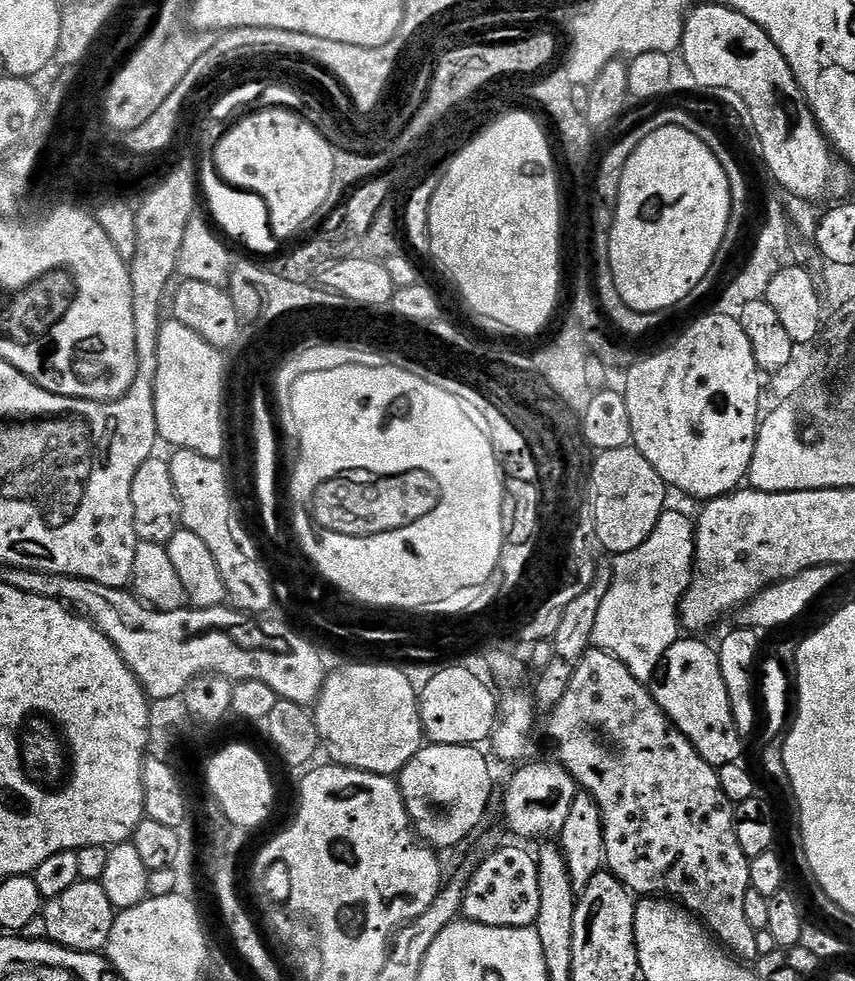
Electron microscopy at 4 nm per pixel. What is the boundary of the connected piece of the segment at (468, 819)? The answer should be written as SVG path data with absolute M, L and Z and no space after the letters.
M429 743L398 773L400 793L419 839L433 849L452 850L468 837L483 816L494 789L488 760L476 746Z

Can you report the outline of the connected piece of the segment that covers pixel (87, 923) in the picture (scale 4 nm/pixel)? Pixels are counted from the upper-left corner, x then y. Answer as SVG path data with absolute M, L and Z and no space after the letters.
M77 880L68 890L62 890L54 899L43 905L42 915L45 928L43 935L53 944L61 944L75 952L103 953L114 926L117 909L113 908L110 898L106 898L103 883L95 880Z

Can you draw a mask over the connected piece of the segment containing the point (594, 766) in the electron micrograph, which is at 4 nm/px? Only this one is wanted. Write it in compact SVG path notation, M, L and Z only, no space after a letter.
M593 647L584 655L582 662L578 662L578 670L574 670L574 678L570 678L570 686L562 702L558 702L556 708L551 709L547 716L548 721L544 724L544 732L548 735L549 742L552 743L552 752L556 755L553 757L576 779L577 785L583 791L591 793L600 807L601 820L604 823L604 858L607 871L617 876L633 894L639 894L644 898L656 898L663 894L679 902L703 921L709 933L735 959L741 962L755 961L758 957L758 938L754 926L750 926L745 913L746 894L752 887L749 858L746 854L742 854L742 846L738 846L738 834L734 834L734 818L736 817L734 805L726 798L722 790L719 771L714 766L710 766L710 762L706 762L706 758L702 758L702 754L694 750L691 742L668 721L668 716L652 697L649 685L643 680L634 678L634 674L630 674L630 670L626 670L626 666L618 658L614 658L602 648Z

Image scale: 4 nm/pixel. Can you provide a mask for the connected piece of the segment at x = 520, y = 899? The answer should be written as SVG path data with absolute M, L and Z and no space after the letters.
M500 848L485 855L480 863L471 869L472 877L464 895L463 919L473 920L482 926L499 928L530 928L538 918L538 868L536 857L524 848Z

